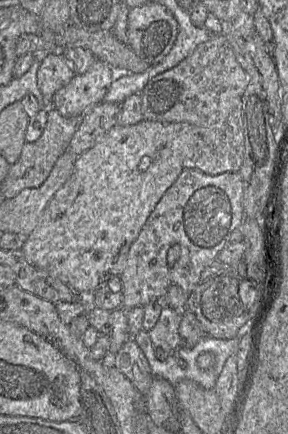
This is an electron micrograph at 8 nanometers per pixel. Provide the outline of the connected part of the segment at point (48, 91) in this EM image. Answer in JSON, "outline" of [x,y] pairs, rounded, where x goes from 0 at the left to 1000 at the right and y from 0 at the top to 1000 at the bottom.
{"outline":[[[215,120],[153,122],[142,129],[139,154],[128,164],[128,198],[160,242],[177,244],[188,217],[233,196],[260,168]]]}

